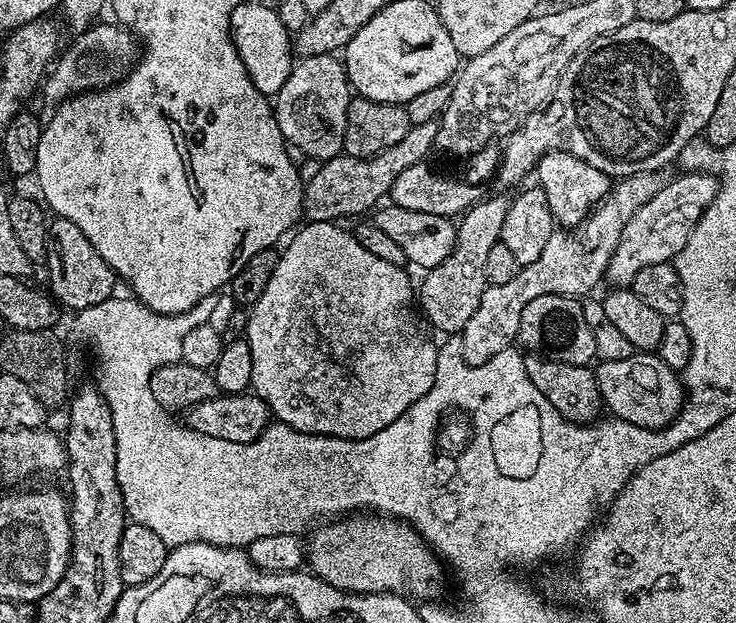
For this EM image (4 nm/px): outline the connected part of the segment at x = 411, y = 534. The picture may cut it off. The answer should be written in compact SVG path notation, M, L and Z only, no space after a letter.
M352 514L329 524L332 524L329 528L315 529L312 545L307 545L306 552L310 564L312 560L311 571L330 586L346 592L421 596L424 602L439 597L436 595L444 580L445 565L432 545L411 524L383 514Z

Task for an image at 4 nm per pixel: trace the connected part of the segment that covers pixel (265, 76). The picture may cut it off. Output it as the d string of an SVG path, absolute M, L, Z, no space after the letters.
M241 2L232 11L232 40L236 43L238 54L252 75L259 92L275 94L282 90L286 78L290 78L294 67L294 40L286 26L282 24L277 9L263 2L248 4Z

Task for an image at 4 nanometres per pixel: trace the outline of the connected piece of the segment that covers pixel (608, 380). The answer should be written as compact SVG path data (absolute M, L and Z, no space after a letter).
M633 351L630 358L600 360L594 371L603 407L617 420L643 428L664 428L684 406L686 389L681 373L666 366L659 354Z

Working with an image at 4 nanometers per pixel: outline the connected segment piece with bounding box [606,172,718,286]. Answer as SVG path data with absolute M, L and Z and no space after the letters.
M684 172L677 180L669 179L664 188L658 190L658 194L650 198L650 202L630 218L630 222L626 222L626 230L622 230L622 238L618 240L618 250L614 250L608 263L607 283L630 286L638 270L675 261L682 246L686 246L694 226L714 202L717 187L717 177L707 172Z

